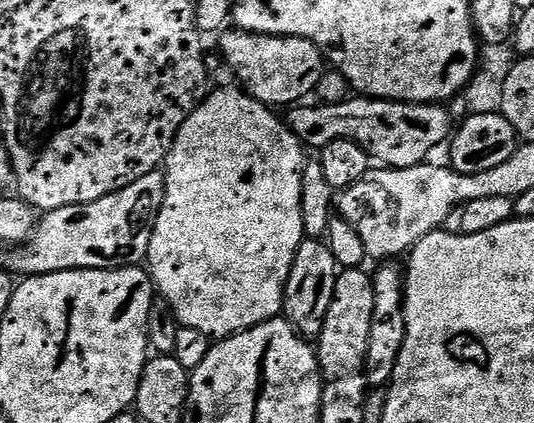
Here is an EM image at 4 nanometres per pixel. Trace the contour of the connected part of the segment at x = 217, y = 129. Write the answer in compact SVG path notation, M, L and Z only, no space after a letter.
M220 86L220 89L218 89L217 92L216 89L209 91L208 95L200 101L200 105L188 115L186 122L178 130L178 134L174 138L171 148L168 149L167 157L162 165L162 171L164 173L164 197L162 198L162 206L158 210L158 218L154 222L154 230L152 231L152 237L150 238L148 259L146 261L146 271L148 275L152 277L152 283L155 291L158 293L159 299L164 300L170 306L170 310L174 315L176 315L176 321L180 323L180 326L182 328L189 328L190 330L202 330L202 334L206 334L213 341L224 340L228 336L237 336L239 332L250 330L254 326L258 326L267 320L275 320L281 315L281 313L283 313L284 287L288 281L290 270L294 266L294 258L298 254L300 243L306 238L304 235L304 223L302 222L302 170L304 169L304 165L306 163L306 155L304 156L305 149L302 147L300 139L298 139L298 137L296 137L296 135L288 129L287 123L280 122L280 124L276 124L276 116L272 113L275 111L273 111L269 105L264 104L260 100L255 100L239 87L224 87L228 86Z

